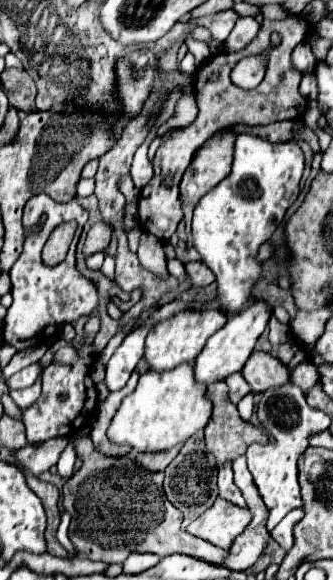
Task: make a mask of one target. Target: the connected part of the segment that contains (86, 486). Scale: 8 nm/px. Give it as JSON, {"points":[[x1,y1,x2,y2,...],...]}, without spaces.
{"points":[[88,437,76,441,76,453,82,459,82,467,62,489,62,505,72,515,68,535,76,553,104,563,124,563,130,553,156,553,160,557,182,553,204,559,206,563,220,563,220,559,226,557,226,551,220,547,180,527,182,513,166,499,162,489,164,473,152,473,138,467,134,455,102,455,92,447]]}

